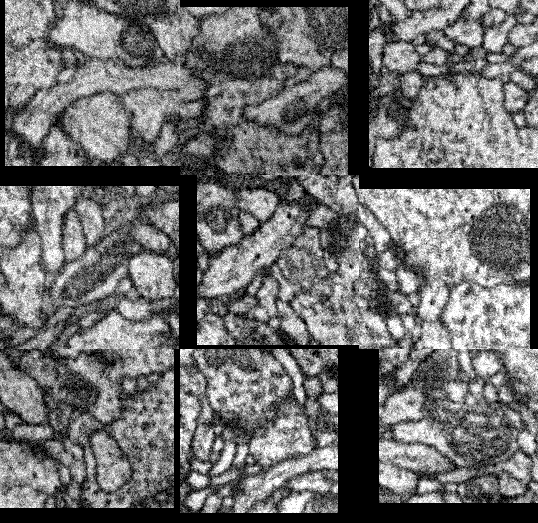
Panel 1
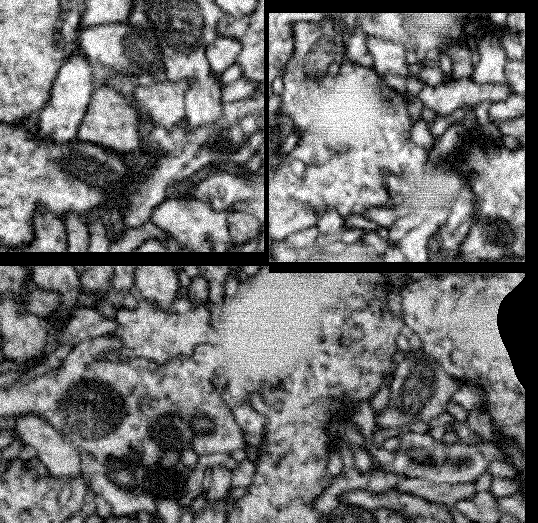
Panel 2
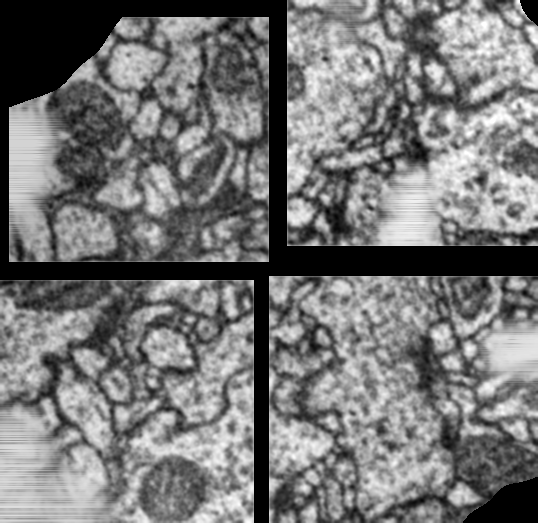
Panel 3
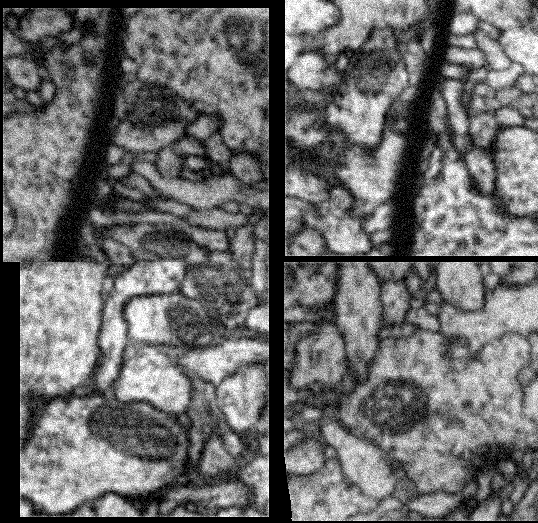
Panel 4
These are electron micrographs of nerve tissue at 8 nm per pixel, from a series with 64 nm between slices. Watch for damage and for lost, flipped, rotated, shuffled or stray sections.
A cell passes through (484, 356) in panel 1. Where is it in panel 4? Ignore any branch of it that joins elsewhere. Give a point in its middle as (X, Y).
(206, 125)

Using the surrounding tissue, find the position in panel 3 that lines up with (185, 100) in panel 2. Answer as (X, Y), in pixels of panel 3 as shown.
(135, 184)

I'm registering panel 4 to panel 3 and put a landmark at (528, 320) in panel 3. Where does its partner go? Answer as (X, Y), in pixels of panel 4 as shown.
(188, 170)

